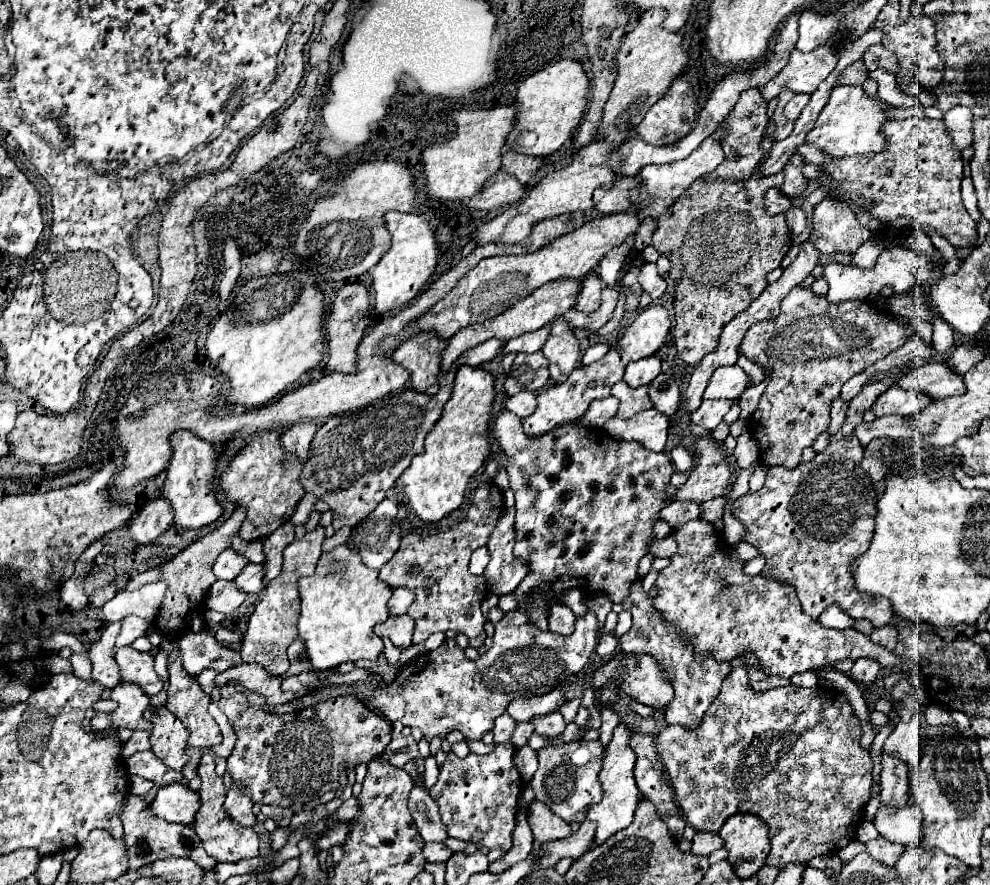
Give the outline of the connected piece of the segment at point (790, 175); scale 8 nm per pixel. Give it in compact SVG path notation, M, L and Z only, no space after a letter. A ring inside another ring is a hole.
M793 155L789 159L789 163L785 165L783 173L785 173L785 183L781 187L781 191L789 197L799 197L807 185L809 185L809 179L803 175L803 165L805 165L805 159L801 155Z

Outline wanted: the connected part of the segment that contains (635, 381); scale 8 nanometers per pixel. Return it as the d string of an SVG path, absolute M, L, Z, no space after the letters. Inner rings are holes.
M651 355L647 359L639 359L627 365L623 381L629 387L643 387L649 385L661 373L661 359L659 355Z

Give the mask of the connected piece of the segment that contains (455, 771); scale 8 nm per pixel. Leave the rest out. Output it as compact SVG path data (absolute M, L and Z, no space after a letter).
M511 743L497 745L489 755L471 753L465 759L459 759L455 753L447 753L445 763L439 767L439 779L429 793L439 805L449 837L475 841L489 849L511 849L511 833L521 793L521 777L513 765Z

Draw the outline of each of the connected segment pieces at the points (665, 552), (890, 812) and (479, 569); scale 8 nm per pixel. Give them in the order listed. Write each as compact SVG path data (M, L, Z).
M671 535L667 539L663 539L663 541L661 539L655 539L651 543L651 553L659 555L659 557L673 557L675 549L677 549L677 545L675 545L675 539Z
M907 805L903 809L879 807L873 819L877 831L899 845L915 845L923 843L923 813L917 805Z
M480 547L472 555L469 563L469 570L474 575L482 575L487 564L490 561L490 555L487 548Z

